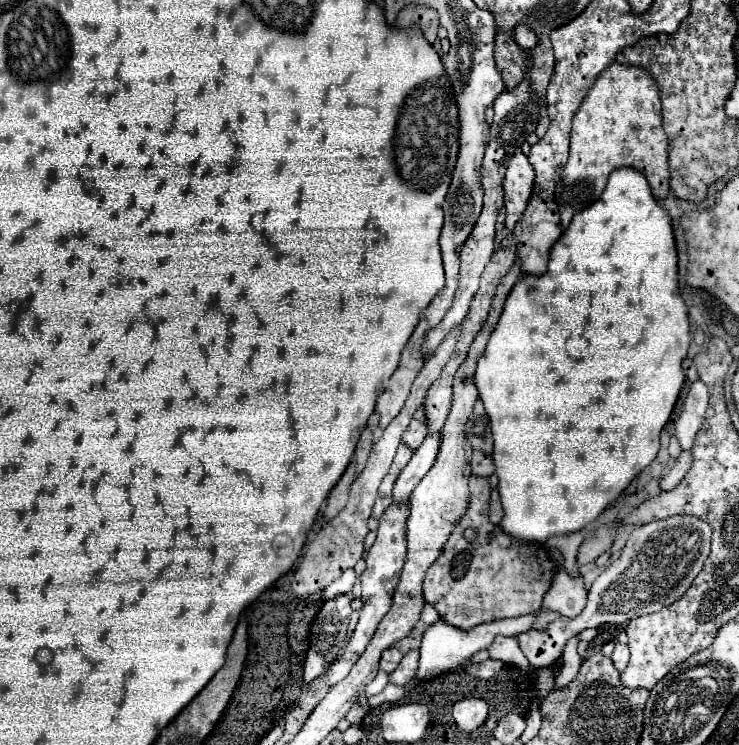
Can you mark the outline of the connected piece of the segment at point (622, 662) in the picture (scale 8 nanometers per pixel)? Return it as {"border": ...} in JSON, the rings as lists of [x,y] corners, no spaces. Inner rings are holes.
{"border":[[[616,643],[614,653],[612,653],[612,661],[614,661],[614,667],[616,667],[618,671],[624,671],[626,665],[628,665],[628,645]]]}

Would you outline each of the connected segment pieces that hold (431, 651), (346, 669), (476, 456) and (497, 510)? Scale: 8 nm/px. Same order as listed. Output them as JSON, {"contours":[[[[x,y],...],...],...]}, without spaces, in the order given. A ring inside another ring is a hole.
{"contours":[[[[540,611],[530,613],[530,615],[522,615],[518,619],[500,619],[500,621],[490,621],[490,623],[480,623],[476,627],[472,627],[470,631],[462,631],[456,629],[452,625],[446,625],[442,619],[436,621],[434,625],[430,625],[422,637],[422,645],[420,645],[420,667],[418,667],[418,679],[430,679],[436,677],[438,673],[464,665],[468,659],[472,659],[478,651],[488,649],[490,643],[494,641],[494,637],[498,635],[520,635],[528,629],[532,629],[536,617],[540,615]]],[[[408,501],[404,503],[404,509],[400,509],[400,505],[390,505],[386,509],[384,517],[380,517],[380,525],[378,525],[378,531],[376,531],[376,541],[374,541],[374,545],[372,545],[372,549],[368,551],[368,557],[366,557],[366,571],[360,575],[362,601],[364,601],[360,621],[354,629],[354,635],[352,635],[344,655],[340,655],[328,667],[326,673],[316,677],[316,681],[308,683],[304,687],[306,693],[314,693],[314,691],[320,691],[322,687],[332,687],[338,681],[342,681],[350,673],[350,669],[358,661],[358,657],[364,653],[364,649],[366,649],[368,641],[372,639],[372,633],[376,631],[376,625],[380,623],[380,619],[388,613],[388,605],[392,603],[392,593],[396,589],[396,581],[400,577],[400,569],[402,569],[404,557],[406,557],[406,541],[404,541],[404,521],[406,521],[406,517],[408,517]]],[[[474,451],[472,453],[472,461],[470,461],[470,467],[472,467],[472,475],[476,477],[490,477],[494,473],[494,465],[492,465],[492,459],[480,451]]],[[[493,490],[490,498],[489,519],[495,525],[498,525],[504,516],[500,496],[497,490]]]]}

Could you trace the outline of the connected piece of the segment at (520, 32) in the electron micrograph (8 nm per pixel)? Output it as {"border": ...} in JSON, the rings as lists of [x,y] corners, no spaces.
{"border":[[[520,25],[520,27],[516,27],[516,31],[514,31],[514,39],[520,43],[520,46],[525,49],[532,49],[534,45],[536,45],[536,35],[534,35],[534,31],[532,29],[528,29],[528,27],[524,27],[524,25]]]}

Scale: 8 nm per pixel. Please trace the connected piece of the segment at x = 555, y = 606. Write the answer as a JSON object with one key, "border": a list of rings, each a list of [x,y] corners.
{"border":[[[558,569],[544,595],[542,609],[556,611],[564,617],[576,617],[586,605],[586,593],[582,575],[572,577],[566,569]]]}

